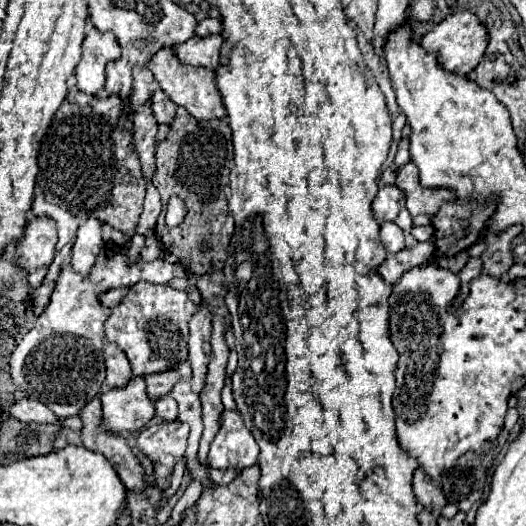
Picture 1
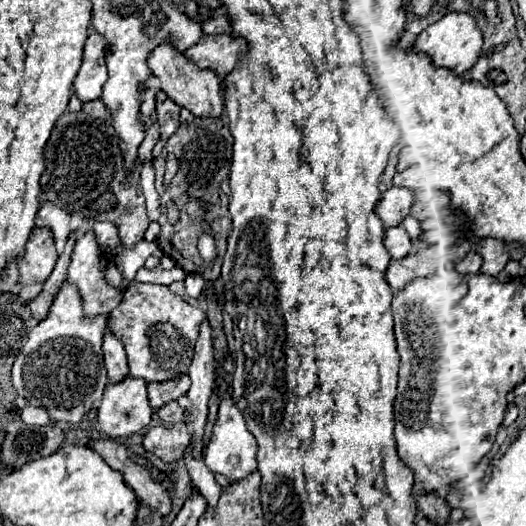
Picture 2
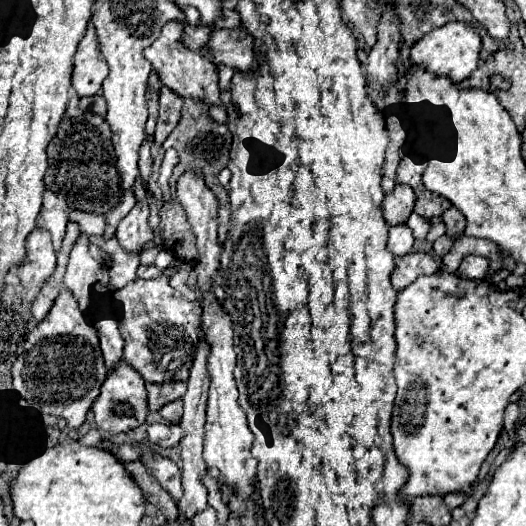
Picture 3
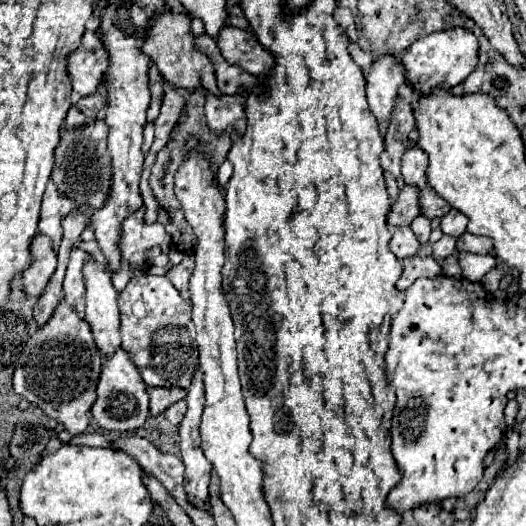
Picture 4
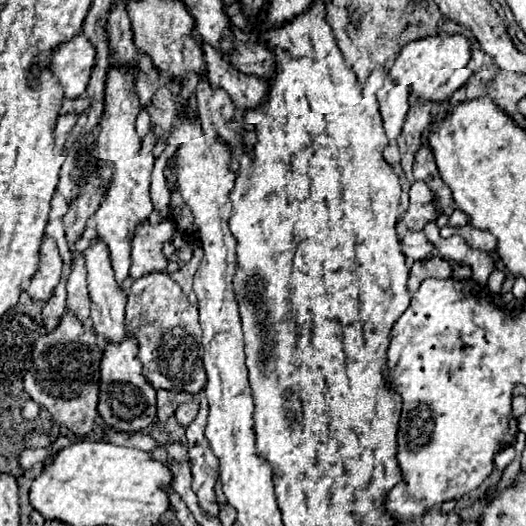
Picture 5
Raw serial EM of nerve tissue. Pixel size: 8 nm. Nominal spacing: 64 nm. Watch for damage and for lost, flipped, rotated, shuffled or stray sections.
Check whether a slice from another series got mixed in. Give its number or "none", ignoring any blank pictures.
none

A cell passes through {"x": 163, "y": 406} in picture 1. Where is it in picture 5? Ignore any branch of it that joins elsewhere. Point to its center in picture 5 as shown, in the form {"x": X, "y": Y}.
{"x": 187, "y": 412}

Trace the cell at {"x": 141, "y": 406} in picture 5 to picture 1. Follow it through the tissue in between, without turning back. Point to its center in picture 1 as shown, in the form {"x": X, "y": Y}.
{"x": 130, "y": 410}

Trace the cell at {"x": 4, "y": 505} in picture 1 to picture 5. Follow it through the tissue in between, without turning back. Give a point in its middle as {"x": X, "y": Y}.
{"x": 92, "y": 483}

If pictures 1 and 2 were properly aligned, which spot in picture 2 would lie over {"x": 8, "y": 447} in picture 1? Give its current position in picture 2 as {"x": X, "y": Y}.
{"x": 9, "y": 451}

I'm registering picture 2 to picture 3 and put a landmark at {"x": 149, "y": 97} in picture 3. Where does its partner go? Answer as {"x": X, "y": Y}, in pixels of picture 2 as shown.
{"x": 150, "y": 101}

